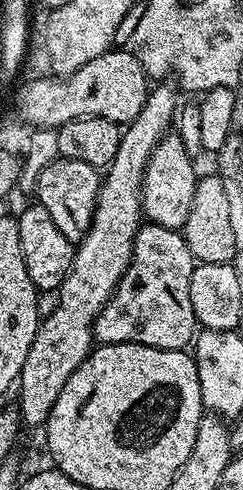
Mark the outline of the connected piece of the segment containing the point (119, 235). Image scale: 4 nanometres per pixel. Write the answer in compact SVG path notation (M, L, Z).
M163 81L150 88L141 113L122 128L117 157L106 168L99 185L99 196L91 228L75 249L75 260L69 277L60 285L55 308L51 316L39 324L33 345L29 345L29 357L17 380L19 404L17 410L22 422L31 427L42 428L51 416L65 381L87 360L93 350L95 319L103 312L103 306L115 292L115 287L131 263L135 248L135 234L139 232L143 213L143 178L151 160L153 149L172 130L173 120L181 99L175 96L176 88Z

